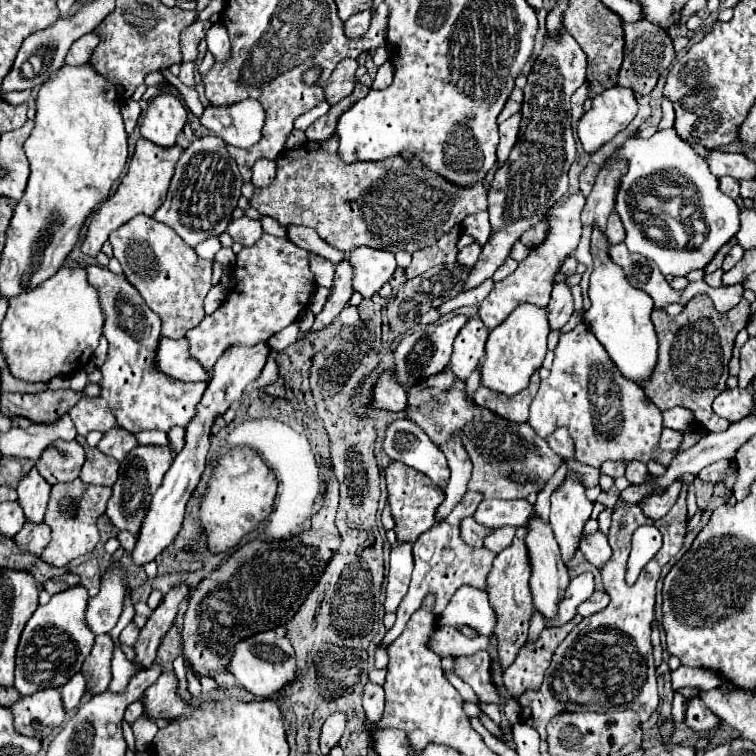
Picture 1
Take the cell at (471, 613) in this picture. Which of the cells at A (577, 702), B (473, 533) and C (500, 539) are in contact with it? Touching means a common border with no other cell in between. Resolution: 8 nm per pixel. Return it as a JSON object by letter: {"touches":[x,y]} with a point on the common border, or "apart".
{"A":"apart","B":"apart","C":"apart"}

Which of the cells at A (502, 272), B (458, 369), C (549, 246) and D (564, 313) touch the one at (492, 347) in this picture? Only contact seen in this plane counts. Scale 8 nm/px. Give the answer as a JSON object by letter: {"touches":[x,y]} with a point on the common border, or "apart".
{"A":"apart","B":{"touches":[484,349]},"C":{"touches":[515,308]},"D":{"touches":[546,319]}}

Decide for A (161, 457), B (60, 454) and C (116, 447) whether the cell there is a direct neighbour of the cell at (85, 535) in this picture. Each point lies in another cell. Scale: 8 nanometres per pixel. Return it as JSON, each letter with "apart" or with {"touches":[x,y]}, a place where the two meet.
{"A":{"touches":[107,501]},"B":{"touches":[65,481]},"C":"apart"}

